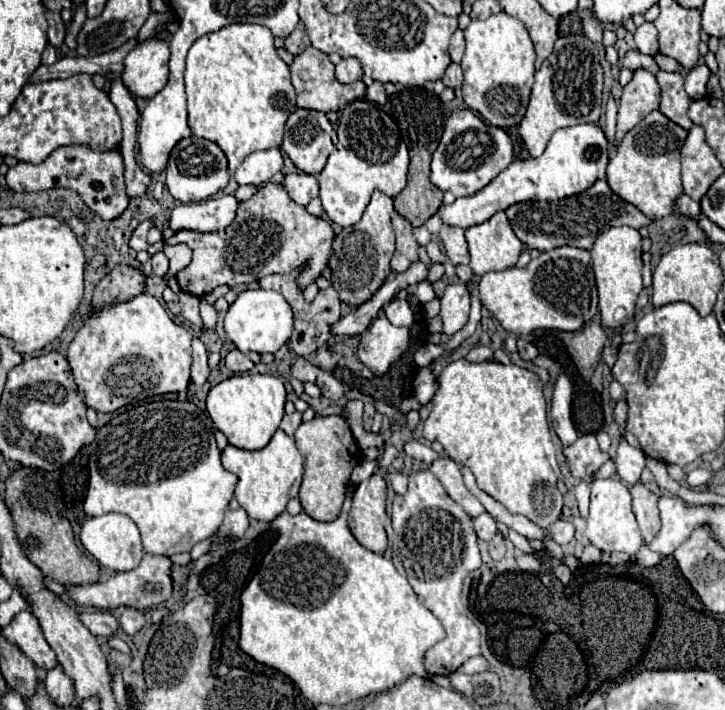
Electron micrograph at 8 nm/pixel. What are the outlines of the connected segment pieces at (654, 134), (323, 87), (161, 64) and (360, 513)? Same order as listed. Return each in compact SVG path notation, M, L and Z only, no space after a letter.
M660 111L646 115L626 133L616 155L608 163L606 179L610 189L624 201L636 205L650 219L662 219L674 213L674 199L682 193L680 149L686 135L688 133L680 125L672 123Z
M308 47L302 55L294 57L290 73L292 73L292 85L294 85L296 95L298 95L296 97L298 107L304 107L304 109L316 109L316 111L324 111L324 113L340 111L350 101L364 97L364 83L362 81L354 81L354 83L348 83L348 85L338 83L334 79L334 65L330 63L328 55L314 49L314 47Z
M164 31L142 43L138 43L126 57L126 69L122 73L124 85L132 95L150 99L168 83L172 33Z
M374 473L368 481L362 481L352 497L348 525L356 541L374 551L386 551L386 531L382 521L386 519L386 481L380 473Z

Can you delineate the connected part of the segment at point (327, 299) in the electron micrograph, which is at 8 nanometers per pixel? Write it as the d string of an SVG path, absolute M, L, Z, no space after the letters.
M268 275L268 277L260 279L258 283L262 289L274 289L284 295L284 299L288 301L288 305L292 307L292 313L294 313L294 329L292 329L292 337L290 337L290 347L294 349L296 355L308 357L310 353L314 353L318 347L322 347L330 339L330 327L340 319L340 297L334 287L328 287L328 289L318 291L316 299L308 305L304 301L302 293L298 293L294 279L296 279L296 275Z

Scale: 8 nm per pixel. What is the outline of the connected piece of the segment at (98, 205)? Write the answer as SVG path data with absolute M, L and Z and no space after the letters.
M58 147L48 155L40 165L32 163L18 163L8 169L6 183L12 191L44 191L52 187L66 187L80 193L84 203L98 213L102 219L116 219L128 207L128 195L124 189L124 165L120 151L92 151L88 147Z

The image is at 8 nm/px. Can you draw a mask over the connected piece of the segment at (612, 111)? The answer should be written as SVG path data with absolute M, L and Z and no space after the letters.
M610 95L608 103L606 103L606 137L610 147L614 147L614 131L616 131L616 111L618 111L618 103L616 99Z

